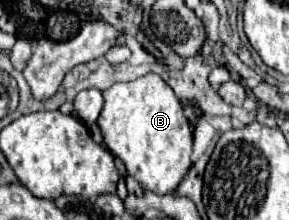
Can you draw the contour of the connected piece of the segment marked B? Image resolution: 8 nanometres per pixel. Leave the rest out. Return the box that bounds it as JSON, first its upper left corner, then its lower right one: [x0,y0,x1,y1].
[96,72,192,194]

